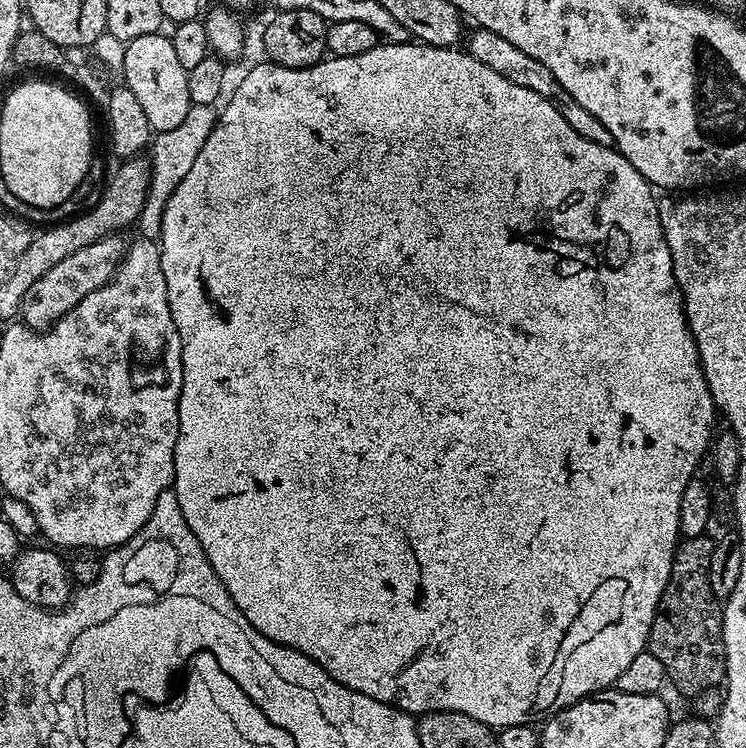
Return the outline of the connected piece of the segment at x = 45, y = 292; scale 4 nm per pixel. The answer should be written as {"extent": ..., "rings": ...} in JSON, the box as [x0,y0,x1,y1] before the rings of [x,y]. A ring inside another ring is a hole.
{"extent":[19,234,126,330],"rings":[[[120,234],[107,236],[90,246],[82,246],[82,250],[74,250],[74,254],[70,254],[70,258],[62,258],[58,266],[50,266],[50,270],[46,270],[46,274],[42,274],[42,278],[38,278],[38,282],[34,282],[30,290],[26,290],[19,310],[23,323],[37,330],[50,328],[66,313],[74,310],[74,306],[78,306],[78,302],[82,302],[86,294],[110,283],[117,266],[124,259],[126,251],[124,238]]]}

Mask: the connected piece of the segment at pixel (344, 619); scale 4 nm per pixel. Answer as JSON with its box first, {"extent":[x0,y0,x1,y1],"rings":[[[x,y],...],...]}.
{"extent":[158,42,718,730],"rings":[[[380,42],[380,43],[377,43],[377,45],[376,45],[376,47],[374,47],[374,48],[371,48],[371,49],[370,49],[370,50],[366,50],[366,54],[354,54],[354,58],[342,58],[342,57],[341,57],[341,56],[334,56],[334,55],[329,55],[329,56],[328,56],[328,57],[327,57],[327,58],[325,58],[325,59],[322,59],[322,60],[319,60],[319,61],[318,61],[318,62],[317,62],[317,63],[316,63],[316,64],[312,64],[312,65],[311,65],[311,66],[310,66],[310,67],[308,67],[308,68],[287,68],[287,67],[286,67],[286,66],[282,66],[282,65],[281,65],[281,64],[273,64],[273,63],[271,63],[271,62],[263,62],[263,63],[264,63],[264,64],[256,64],[256,65],[254,65],[254,66],[253,66],[253,68],[252,68],[252,69],[250,69],[250,70],[249,70],[249,72],[248,72],[248,73],[246,73],[246,74],[245,74],[245,76],[244,76],[244,77],[242,77],[242,78],[241,78],[241,80],[240,80],[240,85],[238,85],[238,86],[237,86],[237,88],[236,88],[236,89],[234,89],[234,90],[233,90],[233,92],[232,92],[232,97],[230,97],[230,98],[229,98],[229,100],[228,100],[228,105],[226,105],[226,106],[225,106],[225,108],[224,108],[224,109],[223,109],[223,108],[222,108],[222,107],[221,107],[221,108],[220,108],[220,109],[219,109],[219,112],[218,112],[218,115],[217,115],[217,117],[216,117],[216,125],[215,125],[215,126],[214,126],[214,128],[213,128],[213,129],[212,129],[212,130],[211,130],[211,131],[210,131],[210,136],[209,136],[209,138],[208,138],[208,139],[206,139],[206,144],[205,144],[205,145],[204,145],[204,146],[203,146],[203,147],[202,147],[202,150],[200,150],[200,151],[199,151],[199,153],[198,153],[198,158],[196,158],[196,159],[195,159],[195,161],[194,161],[194,166],[192,166],[192,167],[191,167],[191,169],[190,169],[190,172],[189,172],[189,173],[188,173],[188,174],[187,174],[187,175],[186,175],[186,178],[182,178],[182,182],[179,182],[179,183],[178,183],[178,186],[177,186],[177,189],[176,189],[176,190],[174,190],[174,192],[173,192],[173,193],[172,193],[172,194],[170,194],[170,198],[169,198],[169,200],[168,200],[168,201],[166,201],[166,202],[165,202],[165,210],[164,210],[164,213],[163,213],[163,214],[162,214],[162,220],[161,220],[161,232],[160,232],[160,234],[159,234],[159,235],[158,235],[158,243],[159,243],[159,245],[160,245],[160,257],[161,257],[161,258],[162,258],[162,274],[163,274],[163,275],[164,275],[164,277],[165,277],[165,278],[166,278],[166,294],[167,294],[167,295],[168,295],[168,301],[169,301],[169,302],[170,302],[170,314],[174,314],[174,326],[175,326],[175,327],[176,327],[176,329],[177,329],[177,330],[178,330],[178,334],[179,334],[179,335],[180,335],[180,345],[181,345],[181,346],[182,346],[182,390],[181,390],[181,391],[180,391],[180,401],[179,401],[179,402],[178,402],[178,434],[179,434],[179,435],[180,435],[180,437],[179,437],[179,438],[178,438],[178,442],[177,442],[177,443],[176,443],[176,445],[175,445],[175,446],[174,446],[174,491],[175,491],[175,494],[176,494],[176,497],[177,497],[177,498],[178,498],[178,506],[179,506],[179,507],[180,507],[180,509],[181,509],[181,510],[182,510],[182,514],[183,514],[183,515],[184,515],[184,517],[185,517],[185,518],[186,518],[186,526],[190,526],[190,530],[194,530],[194,538],[198,538],[198,542],[199,542],[199,543],[200,543],[200,545],[201,545],[201,546],[202,546],[202,550],[203,550],[203,551],[204,551],[204,553],[205,553],[205,554],[206,554],[206,558],[207,558],[207,559],[208,559],[208,561],[209,561],[209,562],[210,562],[210,566],[214,566],[214,574],[218,574],[218,578],[219,578],[219,579],[220,579],[220,581],[221,581],[221,582],[222,582],[222,586],[226,586],[226,590],[227,590],[227,591],[228,591],[228,593],[229,593],[229,594],[230,594],[230,598],[231,598],[231,599],[232,599],[232,601],[233,601],[233,602],[234,602],[234,606],[238,606],[238,610],[239,610],[239,611],[240,611],[240,612],[241,612],[241,613],[242,613],[242,614],[243,614],[243,616],[244,616],[244,617],[245,617],[245,618],[246,618],[246,622],[247,622],[247,623],[248,623],[248,625],[250,625],[250,626],[251,626],[251,628],[253,628],[253,629],[254,629],[254,631],[256,631],[256,632],[261,632],[261,633],[262,633],[262,635],[264,635],[264,636],[265,636],[265,637],[266,637],[266,638],[270,638],[270,639],[271,639],[271,640],[273,640],[273,641],[274,641],[274,642],[278,642],[278,643],[279,643],[279,644],[281,644],[281,645],[282,645],[282,646],[286,646],[286,647],[287,647],[287,648],[293,648],[293,649],[294,649],[294,650],[298,650],[298,651],[299,651],[299,652],[301,652],[301,653],[302,653],[302,654],[306,654],[306,658],[310,658],[310,659],[311,659],[311,660],[313,660],[313,661],[314,661],[314,662],[318,662],[318,666],[322,666],[322,667],[323,667],[323,668],[325,668],[325,669],[326,669],[326,670],[327,670],[327,672],[328,672],[328,673],[329,673],[329,674],[330,674],[330,678],[334,678],[334,679],[335,679],[335,680],[337,680],[337,681],[338,681],[338,682],[342,682],[342,686],[346,686],[346,687],[347,687],[347,688],[349,688],[349,689],[350,689],[350,690],[358,690],[358,694],[366,694],[366,695],[367,695],[367,696],[369,696],[369,697],[370,697],[370,698],[374,698],[374,699],[375,699],[375,700],[377,700],[377,701],[378,701],[378,702],[382,702],[382,703],[383,703],[383,704],[389,704],[389,705],[390,705],[390,706],[394,706],[394,707],[395,707],[395,708],[401,708],[401,709],[402,709],[402,711],[404,711],[404,712],[411,712],[411,713],[413,713],[413,714],[423,714],[423,713],[426,713],[426,712],[457,712],[457,713],[458,713],[458,714],[466,714],[466,715],[467,715],[467,716],[469,716],[469,717],[470,717],[470,718],[474,718],[474,719],[475,719],[475,720],[477,720],[477,721],[478,721],[478,722],[482,722],[482,723],[483,723],[483,724],[485,724],[485,726],[486,726],[486,727],[488,727],[488,728],[491,728],[491,729],[493,729],[493,730],[499,730],[499,729],[501,729],[501,728],[505,728],[505,727],[506,727],[506,726],[518,726],[518,725],[519,725],[519,724],[532,724],[532,723],[533,723],[533,722],[536,722],[536,719],[538,719],[538,720],[537,720],[537,721],[539,721],[539,720],[540,720],[540,719],[541,719],[541,718],[547,718],[547,717],[549,717],[549,716],[551,716],[551,715],[552,715],[552,713],[554,713],[554,712],[561,712],[561,711],[562,711],[562,709],[564,709],[564,708],[569,708],[569,707],[570,707],[570,705],[571,705],[571,704],[573,704],[573,703],[574,703],[574,702],[578,702],[578,701],[579,701],[579,700],[580,700],[580,699],[582,699],[582,697],[584,697],[584,696],[592,696],[592,695],[594,695],[594,693],[595,693],[595,692],[602,692],[602,691],[605,691],[605,690],[608,690],[608,689],[611,689],[611,688],[612,688],[612,687],[613,687],[613,685],[615,685],[615,683],[616,683],[616,679],[617,679],[617,678],[618,678],[618,674],[622,674],[622,670],[626,670],[626,666],[630,666],[630,661],[632,661],[632,659],[634,659],[634,658],[638,658],[638,654],[639,654],[639,653],[640,653],[640,652],[643,652],[643,651],[645,651],[645,649],[647,649],[647,647],[648,647],[648,633],[650,633],[650,632],[651,632],[651,630],[652,630],[652,623],[653,623],[653,622],[654,622],[654,618],[655,618],[655,617],[656,617],[656,611],[657,611],[657,610],[658,610],[658,606],[659,606],[659,605],[660,605],[660,599],[661,599],[661,598],[662,598],[662,594],[663,594],[663,593],[664,593],[664,591],[665,591],[665,590],[666,590],[666,582],[667,582],[667,581],[668,581],[668,579],[669,579],[669,578],[670,578],[670,570],[671,570],[671,569],[672,569],[672,563],[673,563],[673,562],[674,562],[674,554],[675,554],[675,553],[676,553],[676,546],[677,546],[677,543],[678,543],[678,541],[679,541],[679,540],[680,540],[680,539],[681,539],[681,535],[680,535],[680,507],[681,507],[681,506],[682,506],[682,490],[686,490],[686,486],[687,486],[687,485],[688,485],[688,483],[689,483],[689,482],[690,482],[690,481],[692,481],[692,480],[693,480],[693,479],[694,479],[694,477],[695,477],[695,476],[696,476],[696,475],[697,475],[697,472],[696,472],[696,467],[698,467],[698,466],[699,466],[699,464],[700,464],[700,459],[702,459],[702,458],[703,458],[703,456],[704,456],[704,459],[705,459],[705,457],[707,457],[707,456],[708,456],[708,455],[709,455],[709,452],[710,452],[710,441],[711,441],[711,440],[712,440],[712,439],[713,439],[713,436],[714,436],[714,431],[713,431],[713,432],[712,432],[712,427],[714,427],[714,426],[715,426],[715,424],[716,424],[716,420],[717,420],[717,421],[718,421],[718,413],[717,413],[717,410],[716,410],[716,403],[715,403],[715,402],[714,402],[714,398],[713,398],[713,397],[712,397],[712,395],[711,395],[711,394],[710,394],[710,390],[709,390],[709,389],[708,389],[708,383],[707,383],[707,382],[706,382],[706,378],[705,378],[705,377],[704,377],[704,371],[703,371],[703,370],[702,370],[702,366],[701,366],[701,365],[700,365],[700,359],[699,359],[699,358],[698,358],[698,346],[697,346],[697,345],[696,345],[696,343],[695,343],[695,342],[694,342],[694,338],[693,338],[693,337],[692,337],[692,335],[691,335],[691,334],[690,334],[690,330],[689,330],[689,329],[688,329],[688,319],[687,319],[687,318],[686,318],[686,314],[685,314],[685,313],[684,313],[684,298],[683,298],[683,296],[681,296],[681,295],[680,295],[680,287],[678,287],[678,286],[677,286],[677,284],[676,284],[676,279],[675,279],[675,278],[674,278],[674,270],[673,270],[673,269],[672,269],[672,259],[671,259],[671,258],[670,258],[670,246],[666,246],[666,238],[665,238],[665,237],[664,237],[664,231],[663,231],[663,230],[662,230],[662,222],[661,222],[661,221],[660,221],[660,206],[659,206],[659,203],[658,203],[658,196],[657,196],[657,193],[656,193],[656,192],[655,192],[655,191],[654,191],[654,189],[653,189],[653,187],[652,187],[652,185],[651,185],[651,184],[649,184],[649,183],[648,183],[648,180],[647,180],[647,179],[646,179],[646,178],[642,178],[642,174],[638,174],[638,170],[634,170],[634,166],[630,166],[630,162],[626,162],[626,158],[625,158],[625,157],[624,157],[624,155],[622,155],[622,154],[621,154],[621,153],[620,153],[620,152],[618,152],[618,151],[616,151],[616,149],[615,149],[615,147],[611,147],[611,148],[607,148],[607,147],[606,147],[606,146],[602,146],[602,145],[601,145],[601,144],[599,144],[599,143],[598,143],[598,142],[590,142],[590,141],[589,141],[589,140],[587,140],[587,139],[586,139],[586,138],[582,138],[582,134],[578,134],[578,130],[574,130],[574,126],[570,126],[570,122],[566,122],[566,118],[562,118],[562,114],[561,114],[561,113],[560,113],[560,111],[559,111],[559,110],[558,110],[558,109],[556,109],[556,107],[554,107],[554,106],[553,106],[553,104],[551,104],[551,103],[550,103],[550,102],[549,102],[549,101],[548,101],[548,100],[547,100],[547,99],[546,99],[546,98],[542,98],[542,94],[538,94],[538,93],[537,93],[537,92],[535,92],[535,91],[534,91],[534,90],[526,90],[526,86],[514,86],[514,82],[510,82],[510,78],[502,78],[502,74],[497,74],[497,72],[496,72],[496,71],[494,71],[494,70],[490,70],[490,66],[485,66],[485,64],[484,64],[484,63],[483,63],[483,62],[478,62],[478,58],[474,58],[474,57],[473,57],[473,56],[472,56],[472,55],[471,55],[471,54],[470,54],[470,53],[469,53],[469,52],[468,52],[468,51],[466,51],[466,50],[461,50],[461,49],[460,49],[460,48],[459,48],[459,47],[456,47],[456,46],[453,46],[453,47],[451,47],[451,48],[435,48],[435,47],[434,47],[434,46],[433,46],[433,45],[432,45],[432,44],[426,44],[426,43],[423,43],[423,42],[409,42],[409,43],[406,43],[406,44],[394,44],[394,43],[391,43],[391,42]]]}

